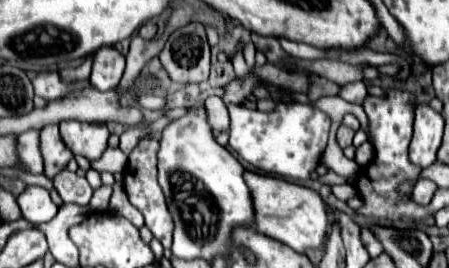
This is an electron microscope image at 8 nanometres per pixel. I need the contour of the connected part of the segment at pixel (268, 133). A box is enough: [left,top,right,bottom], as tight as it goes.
[228,104,332,180]

